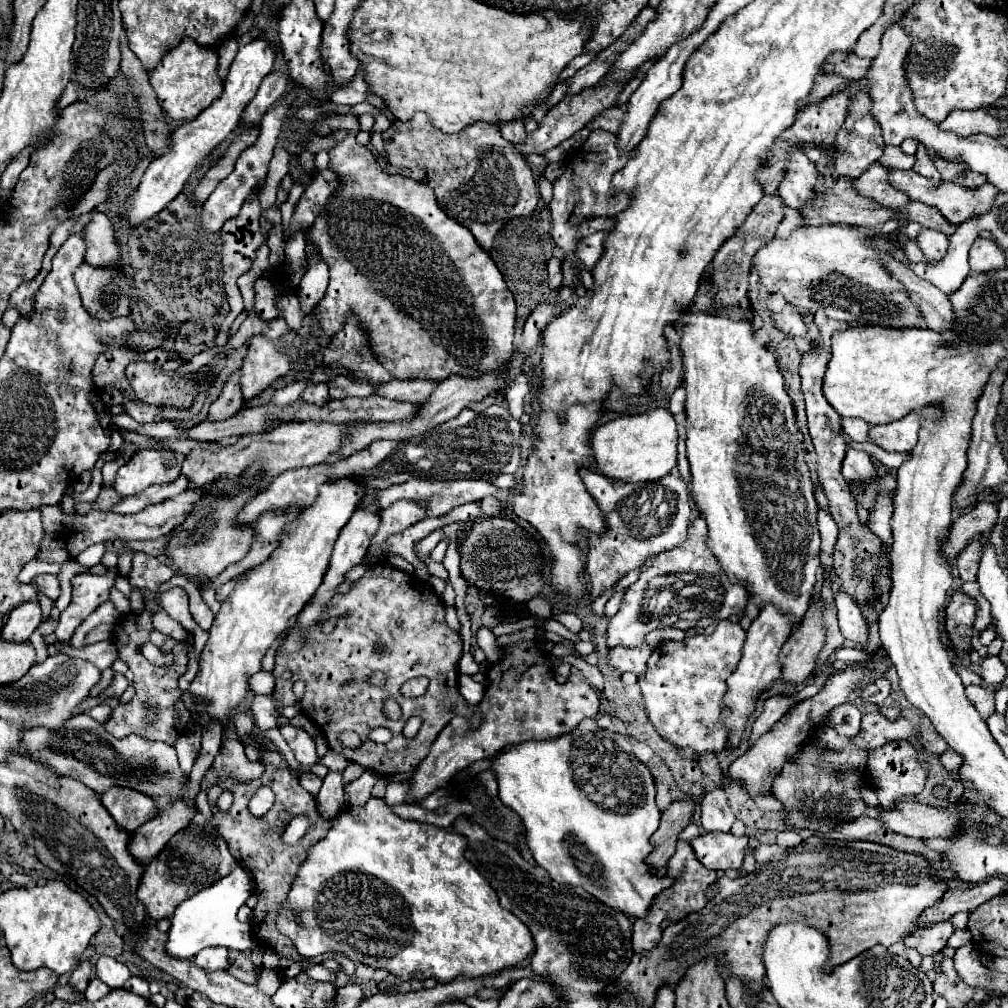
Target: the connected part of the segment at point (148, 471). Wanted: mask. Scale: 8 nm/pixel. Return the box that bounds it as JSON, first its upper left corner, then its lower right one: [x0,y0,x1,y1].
[114,450,184,498]

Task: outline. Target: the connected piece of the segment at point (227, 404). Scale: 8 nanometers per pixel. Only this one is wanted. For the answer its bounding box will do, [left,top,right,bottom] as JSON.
[208,372,242,422]

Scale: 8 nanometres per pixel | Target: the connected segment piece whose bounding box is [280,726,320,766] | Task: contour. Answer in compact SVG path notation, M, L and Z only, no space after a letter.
M280 726L280 732L284 736L284 740L288 742L290 750L294 752L296 760L302 766L314 766L318 764L318 754L316 754L316 746L314 740L302 730L302 728L294 728L294 726Z

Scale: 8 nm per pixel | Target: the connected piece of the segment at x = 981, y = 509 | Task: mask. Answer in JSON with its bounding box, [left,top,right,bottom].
[944,502,998,560]

